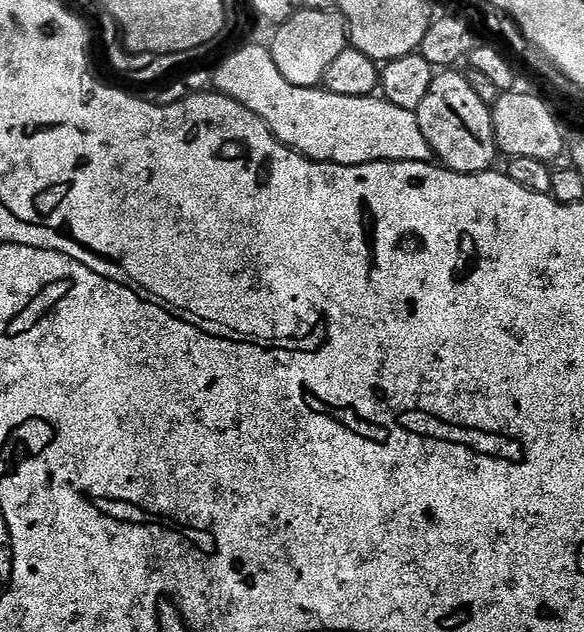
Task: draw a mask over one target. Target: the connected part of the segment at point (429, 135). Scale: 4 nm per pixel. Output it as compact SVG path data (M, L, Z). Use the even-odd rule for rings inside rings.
M439 71L432 76L429 91L425 99L421 99L417 110L421 135L425 135L432 154L454 173L485 173L494 166L491 164L494 163L495 157L497 158L491 111L481 99L481 95L477 95L473 87L469 87L466 76L462 72L455 72L459 71Z

